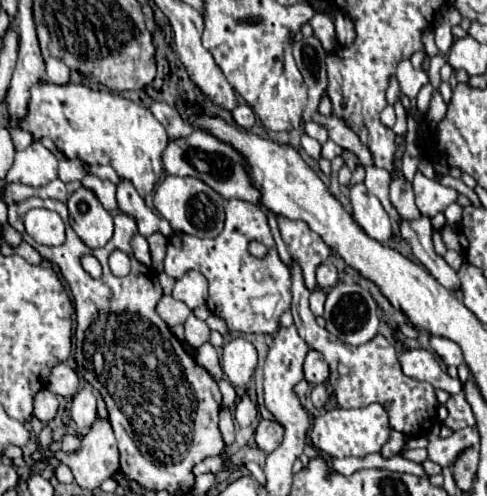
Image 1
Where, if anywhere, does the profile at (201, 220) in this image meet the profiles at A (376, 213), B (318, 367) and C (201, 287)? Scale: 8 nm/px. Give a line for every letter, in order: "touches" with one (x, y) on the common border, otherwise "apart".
A: apart
B: apart
C: apart

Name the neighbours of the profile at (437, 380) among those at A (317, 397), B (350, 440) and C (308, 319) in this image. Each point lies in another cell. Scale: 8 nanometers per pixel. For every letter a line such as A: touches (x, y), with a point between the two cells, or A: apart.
A: apart
B: apart
C: touches (412, 376)

